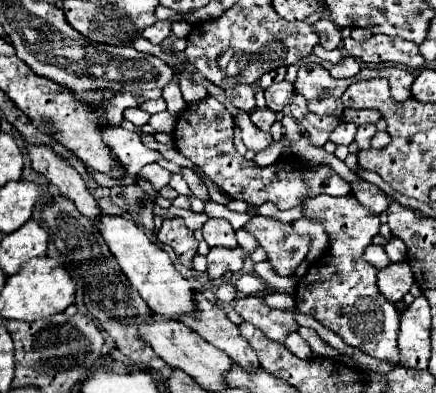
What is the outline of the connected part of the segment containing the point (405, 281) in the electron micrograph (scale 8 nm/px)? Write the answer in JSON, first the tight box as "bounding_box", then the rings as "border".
{"bounding_box":[377,261,413,303],"border":[[[407,261],[391,263],[377,271],[377,287],[391,303],[403,299],[403,295],[411,287],[411,283],[413,283],[413,273],[411,273],[411,267]]]}

